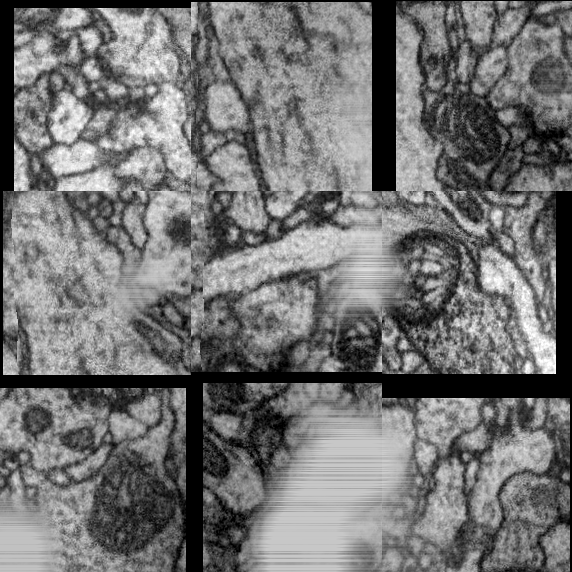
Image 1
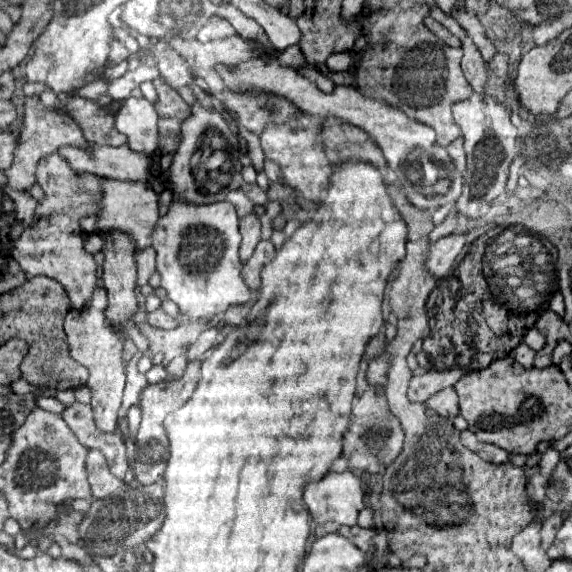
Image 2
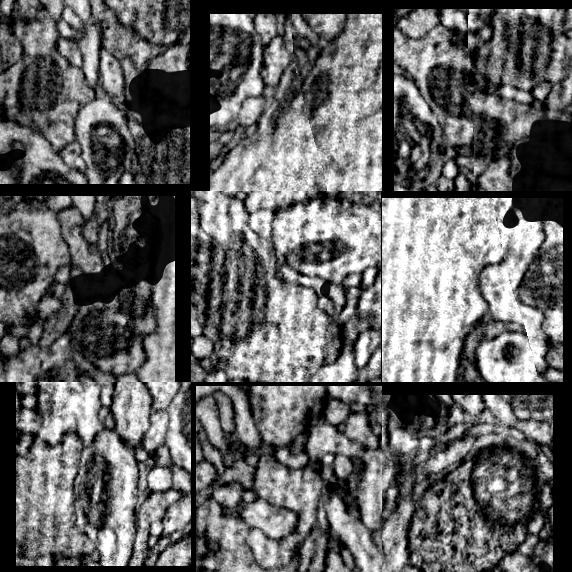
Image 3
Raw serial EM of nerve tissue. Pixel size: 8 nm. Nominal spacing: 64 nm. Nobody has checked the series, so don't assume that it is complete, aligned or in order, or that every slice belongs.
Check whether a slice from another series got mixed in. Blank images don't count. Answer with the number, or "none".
none

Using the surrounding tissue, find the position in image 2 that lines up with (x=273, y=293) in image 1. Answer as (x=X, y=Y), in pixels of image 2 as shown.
(x=298, y=125)

